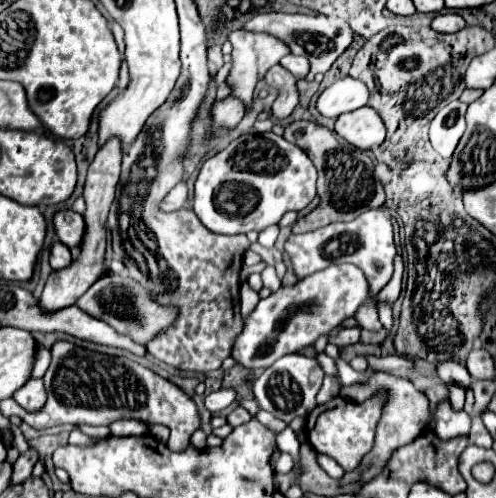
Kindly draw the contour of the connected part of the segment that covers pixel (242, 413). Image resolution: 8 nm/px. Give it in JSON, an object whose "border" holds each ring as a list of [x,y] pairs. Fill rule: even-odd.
{"border":[[[237,407],[235,411],[231,411],[231,413],[227,415],[227,423],[229,423],[231,427],[239,427],[239,425],[247,423],[249,419],[251,419],[251,415],[249,415],[247,409],[243,409],[243,407]]]}

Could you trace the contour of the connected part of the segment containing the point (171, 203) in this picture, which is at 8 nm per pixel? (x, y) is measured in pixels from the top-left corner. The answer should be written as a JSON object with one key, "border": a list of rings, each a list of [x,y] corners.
{"border":[[[181,181],[181,183],[179,183],[175,189],[171,189],[171,191],[169,191],[169,195],[163,199],[161,209],[165,209],[165,211],[181,209],[181,207],[185,207],[187,199],[189,199],[189,189],[187,189],[187,183],[185,183],[185,181]]]}

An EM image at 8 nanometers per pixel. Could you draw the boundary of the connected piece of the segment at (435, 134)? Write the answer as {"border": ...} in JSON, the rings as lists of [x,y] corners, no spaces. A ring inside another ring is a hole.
{"border":[[[451,101],[445,107],[441,107],[431,121],[431,129],[429,129],[431,145],[445,159],[451,159],[465,131],[465,109],[467,109],[465,103]]]}

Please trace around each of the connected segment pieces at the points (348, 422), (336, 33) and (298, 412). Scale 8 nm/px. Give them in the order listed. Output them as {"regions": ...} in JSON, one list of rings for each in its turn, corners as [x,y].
{"regions":[[[[379,391],[375,397],[363,401],[363,403],[353,403],[343,397],[335,397],[325,405],[317,405],[309,415],[307,415],[307,439],[311,447],[319,453],[325,453],[333,457],[345,471],[357,469],[365,453],[369,453],[375,445],[375,429],[379,423],[379,417],[383,415],[383,405],[387,403],[387,393]]],[[[267,13],[267,15],[255,15],[241,27],[249,33],[271,33],[273,37],[279,37],[287,43],[293,55],[309,57],[311,61],[311,73],[325,73],[333,61],[351,45],[353,41],[353,29],[349,25],[337,25],[329,17],[323,15],[303,15],[303,13]]],[[[291,353],[291,355],[283,355],[281,359],[277,359],[271,367],[267,367],[253,381],[253,393],[255,393],[255,399],[261,409],[275,413],[275,417],[285,419],[289,423],[293,417],[305,417],[317,405],[315,395],[321,389],[323,377],[325,377],[325,373],[313,357],[305,357],[301,353]]]]}

